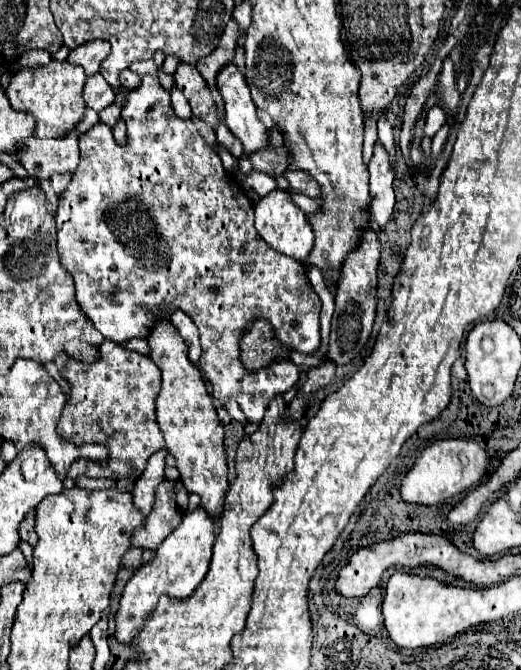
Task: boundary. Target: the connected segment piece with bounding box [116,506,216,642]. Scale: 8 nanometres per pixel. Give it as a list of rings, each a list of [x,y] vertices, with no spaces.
[[[198,506],[190,514],[184,514],[178,528],[174,528],[172,534],[158,546],[154,560],[138,568],[134,576],[126,582],[126,588],[120,598],[120,608],[116,612],[116,638],[120,642],[130,642],[142,630],[162,594],[168,594],[170,598],[186,598],[194,592],[194,588],[208,572],[214,536],[214,522],[202,506]]]

